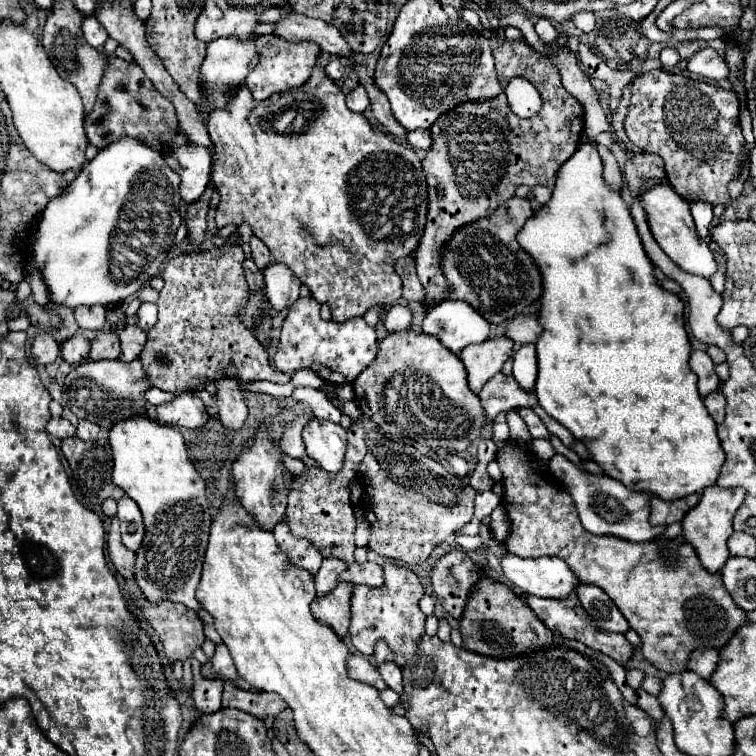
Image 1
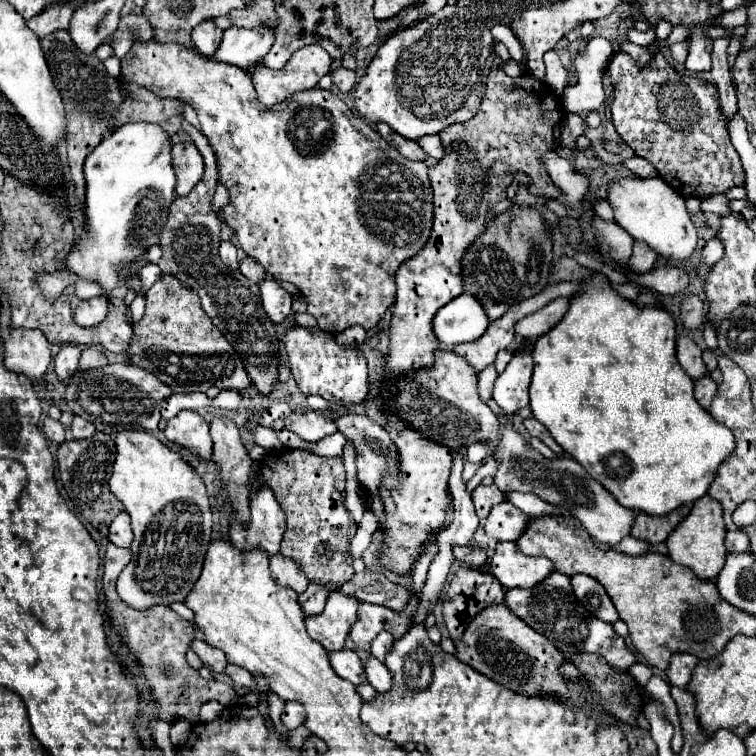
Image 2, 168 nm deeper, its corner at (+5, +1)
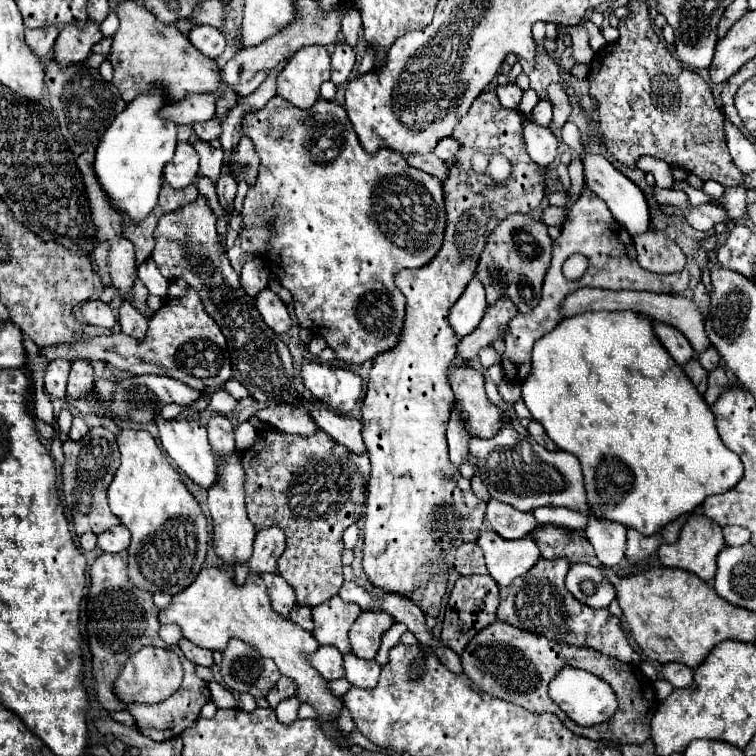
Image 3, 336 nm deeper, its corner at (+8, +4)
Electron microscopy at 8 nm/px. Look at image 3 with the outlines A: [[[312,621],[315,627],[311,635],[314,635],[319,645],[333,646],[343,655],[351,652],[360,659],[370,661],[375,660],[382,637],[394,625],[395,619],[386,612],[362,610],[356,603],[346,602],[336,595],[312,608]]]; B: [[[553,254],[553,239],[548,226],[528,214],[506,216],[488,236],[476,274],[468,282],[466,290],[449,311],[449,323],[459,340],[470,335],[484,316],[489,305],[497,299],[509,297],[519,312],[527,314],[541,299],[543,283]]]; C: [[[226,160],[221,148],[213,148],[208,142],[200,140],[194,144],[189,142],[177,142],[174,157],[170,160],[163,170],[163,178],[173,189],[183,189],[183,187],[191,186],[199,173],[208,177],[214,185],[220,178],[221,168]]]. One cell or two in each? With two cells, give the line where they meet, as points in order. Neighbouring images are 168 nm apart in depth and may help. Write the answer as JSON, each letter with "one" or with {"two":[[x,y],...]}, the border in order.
{"A":{"two":[[363,610],[348,630],[351,651]]},"B":{"two":[[475,275],[483,286],[486,301],[489,304]]},"C":{"two":[[193,144],[192,146],[198,156],[199,172]]}}

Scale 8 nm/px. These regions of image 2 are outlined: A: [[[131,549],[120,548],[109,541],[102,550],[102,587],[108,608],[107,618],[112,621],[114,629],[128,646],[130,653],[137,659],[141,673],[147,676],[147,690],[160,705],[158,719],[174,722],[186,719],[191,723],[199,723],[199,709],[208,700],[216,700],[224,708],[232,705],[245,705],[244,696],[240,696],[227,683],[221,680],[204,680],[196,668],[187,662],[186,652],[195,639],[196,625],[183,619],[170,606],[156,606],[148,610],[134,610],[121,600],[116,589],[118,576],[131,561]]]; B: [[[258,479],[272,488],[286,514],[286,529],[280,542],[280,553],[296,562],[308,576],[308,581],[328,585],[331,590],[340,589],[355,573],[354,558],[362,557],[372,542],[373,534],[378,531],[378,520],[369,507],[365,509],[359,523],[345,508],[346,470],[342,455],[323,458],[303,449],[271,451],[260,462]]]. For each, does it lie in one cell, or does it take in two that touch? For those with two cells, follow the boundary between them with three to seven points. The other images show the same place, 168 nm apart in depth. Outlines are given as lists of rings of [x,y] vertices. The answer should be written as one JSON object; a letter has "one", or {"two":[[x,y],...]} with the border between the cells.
{"A":"one","B":{"two":[[358,523],[349,542],[349,551],[353,558]]}}

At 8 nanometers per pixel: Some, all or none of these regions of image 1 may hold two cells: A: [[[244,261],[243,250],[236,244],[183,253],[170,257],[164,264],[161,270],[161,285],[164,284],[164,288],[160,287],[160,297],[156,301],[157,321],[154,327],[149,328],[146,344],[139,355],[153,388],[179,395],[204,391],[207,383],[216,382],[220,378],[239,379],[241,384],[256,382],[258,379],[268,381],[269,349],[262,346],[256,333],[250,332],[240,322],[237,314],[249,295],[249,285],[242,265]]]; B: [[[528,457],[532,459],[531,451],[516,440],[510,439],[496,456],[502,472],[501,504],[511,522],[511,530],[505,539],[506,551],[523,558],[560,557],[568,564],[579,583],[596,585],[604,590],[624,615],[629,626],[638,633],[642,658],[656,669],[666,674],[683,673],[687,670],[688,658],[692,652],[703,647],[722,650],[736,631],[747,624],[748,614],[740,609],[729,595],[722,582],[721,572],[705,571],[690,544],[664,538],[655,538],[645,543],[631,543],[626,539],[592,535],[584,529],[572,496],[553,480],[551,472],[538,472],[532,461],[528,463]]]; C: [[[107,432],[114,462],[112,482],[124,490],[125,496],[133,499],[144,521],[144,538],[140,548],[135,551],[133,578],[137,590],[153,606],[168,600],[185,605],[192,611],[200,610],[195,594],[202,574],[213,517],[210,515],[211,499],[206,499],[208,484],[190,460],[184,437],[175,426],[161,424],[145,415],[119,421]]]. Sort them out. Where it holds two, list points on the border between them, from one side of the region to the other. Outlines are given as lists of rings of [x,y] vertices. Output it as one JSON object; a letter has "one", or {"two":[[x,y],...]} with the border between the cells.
{"A":"one","B":"one","C":"one"}

